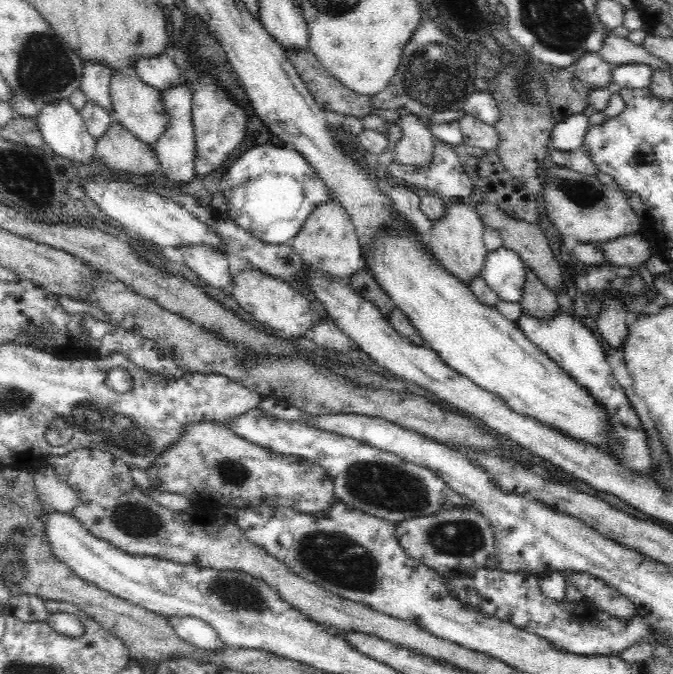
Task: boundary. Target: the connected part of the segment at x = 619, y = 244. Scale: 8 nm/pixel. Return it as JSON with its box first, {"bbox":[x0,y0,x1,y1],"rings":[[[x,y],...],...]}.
{"bbox":[596,234,654,268],"rings":[[[636,234],[632,238],[620,238],[608,244],[596,244],[596,246],[600,246],[602,254],[606,254],[606,262],[612,266],[640,268],[650,260],[650,256],[654,256],[648,238],[644,238],[642,234]]]}

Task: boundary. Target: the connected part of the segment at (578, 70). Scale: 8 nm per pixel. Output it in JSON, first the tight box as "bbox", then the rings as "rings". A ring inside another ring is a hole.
{"bbox":[572,52,612,88],"rings":[[[600,52],[584,54],[578,62],[572,64],[572,72],[582,80],[582,84],[592,88],[608,88],[612,82],[612,64],[608,64]]]}

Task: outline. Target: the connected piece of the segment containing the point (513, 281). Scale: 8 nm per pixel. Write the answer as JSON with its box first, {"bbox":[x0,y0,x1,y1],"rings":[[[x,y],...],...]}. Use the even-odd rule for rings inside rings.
{"bbox":[482,248,526,304],"rings":[[[506,248],[488,252],[482,278],[500,300],[520,304],[526,284],[526,266],[516,252]]]}

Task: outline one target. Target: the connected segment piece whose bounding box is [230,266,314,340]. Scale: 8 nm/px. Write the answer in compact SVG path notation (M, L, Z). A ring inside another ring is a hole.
M234 268L234 280L232 280L232 290L230 290L238 302L240 308L244 308L244 312L252 314L254 320L258 320L260 324L266 324L268 328L272 328L282 340L284 338L298 338L304 336L306 330L310 330L314 326L314 318L312 318L312 302L306 300L300 292L296 292L290 284L286 284L280 278L274 276L266 276L264 272L258 272L254 268Z

